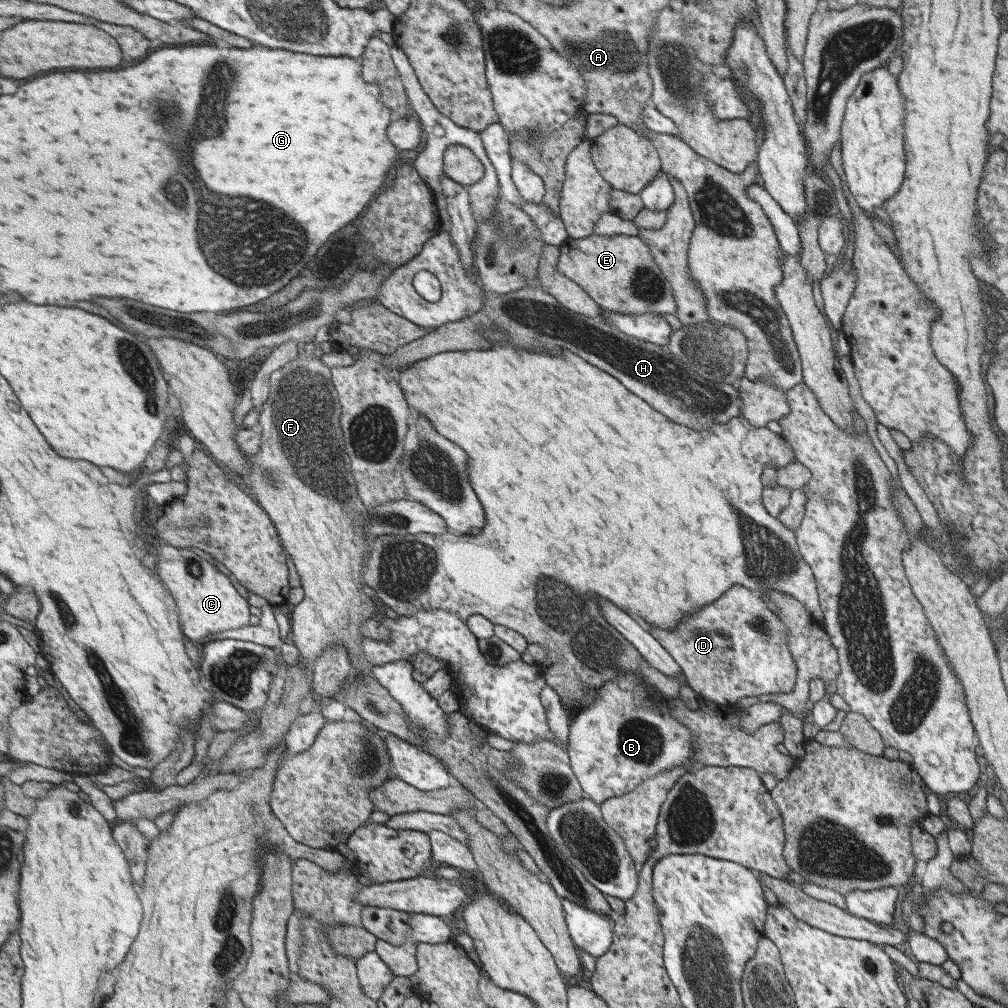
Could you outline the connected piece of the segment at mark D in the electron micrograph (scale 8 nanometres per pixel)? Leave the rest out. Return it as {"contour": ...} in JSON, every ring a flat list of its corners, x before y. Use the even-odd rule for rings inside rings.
{"contour":[[740,585,731,586,717,600,698,612,683,618,673,630,648,626,647,632,671,655,679,665,689,686,702,699,717,704,735,703,743,697,761,694,787,694,796,683,796,663,788,648,788,631,775,613,771,613,758,594]]}

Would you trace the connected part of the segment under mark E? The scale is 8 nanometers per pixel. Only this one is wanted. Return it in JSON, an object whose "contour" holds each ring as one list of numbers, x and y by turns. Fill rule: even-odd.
{"contour":[[627,235,566,238,559,246,557,271,580,286,602,310,619,314,675,314,676,295,672,283,657,264,645,239]]}

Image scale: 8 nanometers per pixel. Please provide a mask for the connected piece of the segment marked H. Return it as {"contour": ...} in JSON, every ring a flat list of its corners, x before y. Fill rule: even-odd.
{"contour":[[540,286,488,296,481,309,473,315,445,323,418,340,383,355,381,364,401,370,417,359,438,352,483,350,491,344,481,332,495,328,505,332,505,338,511,346,557,356,561,354,561,348,573,354,581,354,581,358,593,362,593,366,597,366,599,370,613,374,613,378,621,378,621,382,625,382,625,386,629,386,633,394,645,398,645,402,649,402,649,406,653,406,655,410,661,410,661,414,669,414,673,422,685,422,685,426,707,429,713,423,725,423,727,419,740,415,741,400,738,391,729,383,714,383,699,376,685,362,670,355,665,346,627,336,599,317,589,318,567,310]]}

